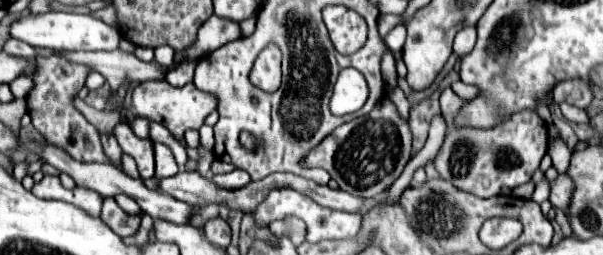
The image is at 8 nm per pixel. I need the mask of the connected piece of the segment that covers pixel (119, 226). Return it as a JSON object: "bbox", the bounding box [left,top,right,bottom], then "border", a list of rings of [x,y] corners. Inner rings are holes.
{"bbox":[100,197,142,237],"border":[[[104,197],[102,203],[102,213],[100,219],[120,237],[130,237],[136,235],[138,227],[140,227],[140,219],[142,219],[142,211],[138,215],[128,215],[126,211],[122,211],[118,207],[118,203],[114,201],[114,197]]]}

